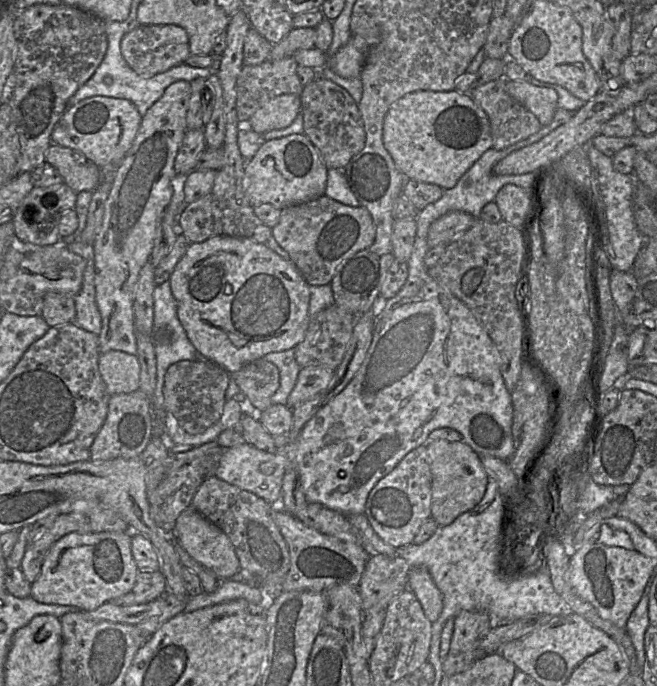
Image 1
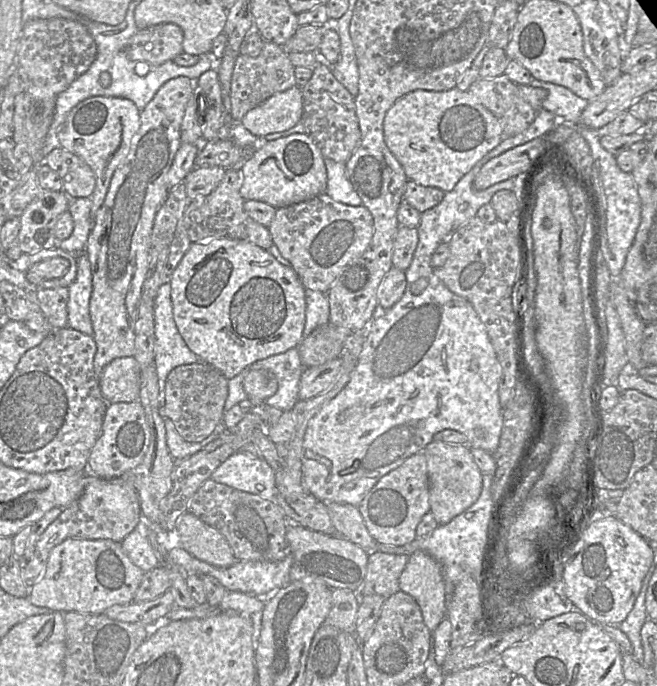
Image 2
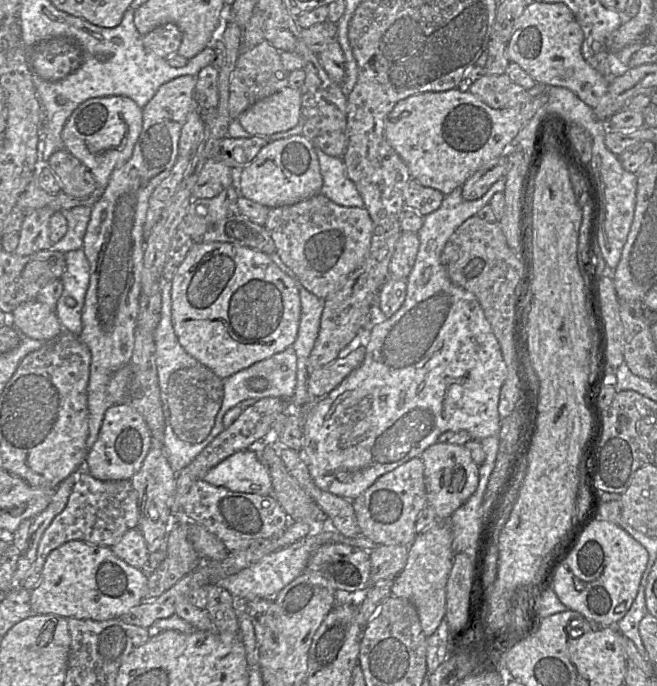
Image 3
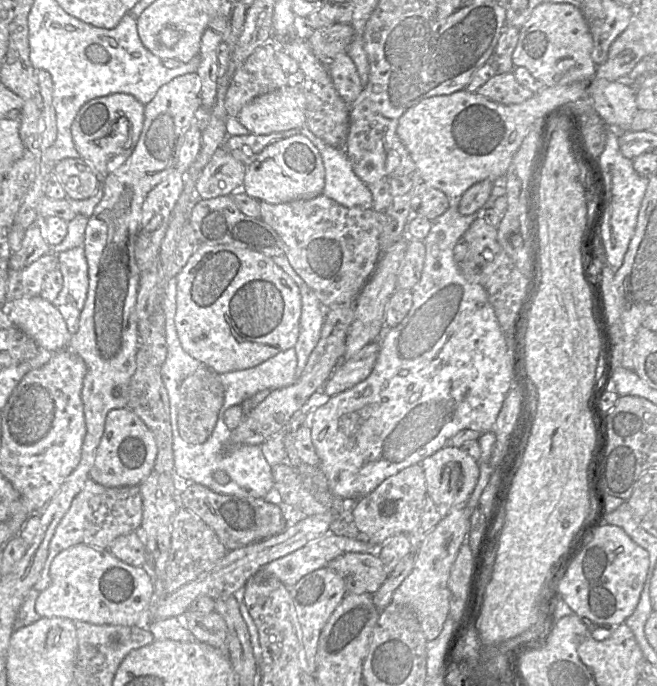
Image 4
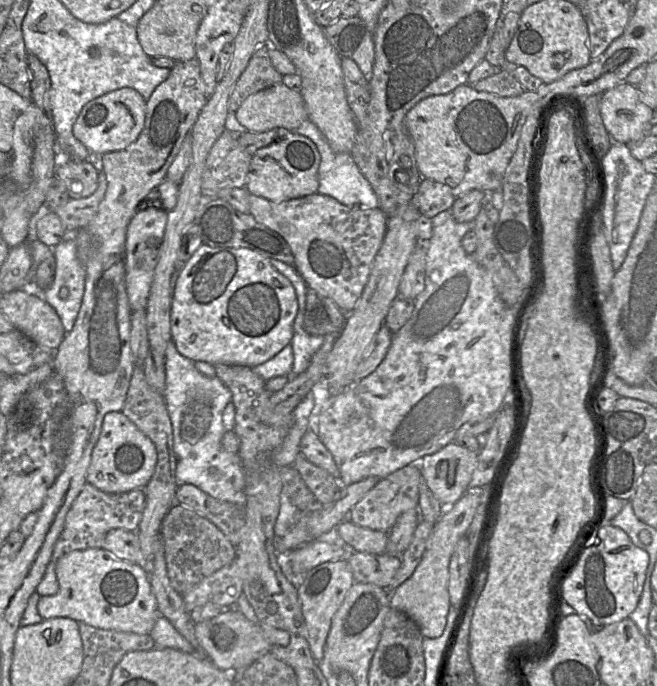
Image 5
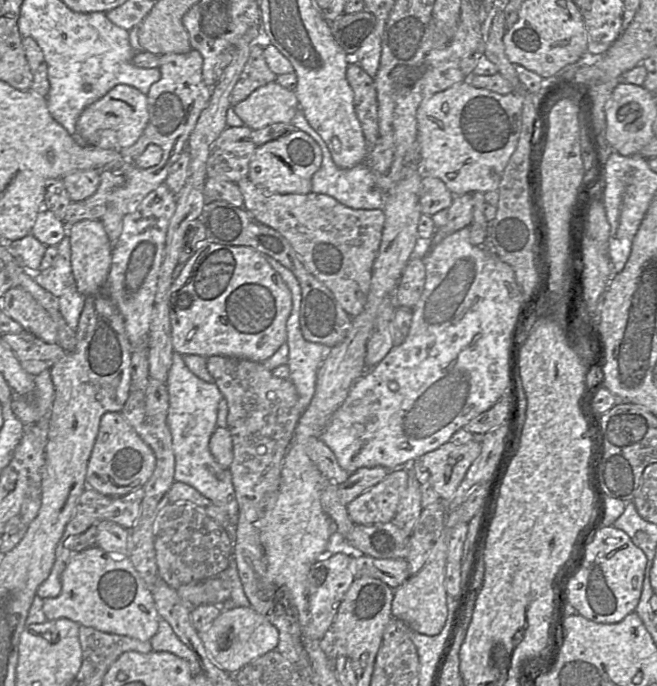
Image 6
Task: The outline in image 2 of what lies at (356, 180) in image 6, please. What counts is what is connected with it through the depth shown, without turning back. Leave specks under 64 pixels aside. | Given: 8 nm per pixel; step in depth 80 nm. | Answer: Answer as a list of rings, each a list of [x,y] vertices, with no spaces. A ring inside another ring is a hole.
[[[324,159],[327,174],[325,194],[336,202],[349,206],[361,206],[362,201],[346,176],[345,164]]]

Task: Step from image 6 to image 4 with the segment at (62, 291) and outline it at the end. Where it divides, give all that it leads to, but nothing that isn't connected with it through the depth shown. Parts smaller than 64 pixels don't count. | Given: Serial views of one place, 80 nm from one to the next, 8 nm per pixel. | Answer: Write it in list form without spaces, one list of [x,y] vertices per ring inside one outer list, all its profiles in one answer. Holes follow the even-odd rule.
[[[83,246],[57,254],[63,286],[52,302],[61,313],[71,335],[79,328],[79,318],[89,287],[88,263]]]

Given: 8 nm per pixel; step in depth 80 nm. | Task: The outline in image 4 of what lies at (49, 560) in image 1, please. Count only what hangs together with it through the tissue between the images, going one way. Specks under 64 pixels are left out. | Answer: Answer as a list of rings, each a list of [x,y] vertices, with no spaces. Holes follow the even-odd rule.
[[[75,544],[59,552],[49,568],[50,585],[35,601],[41,617],[62,617],[97,625],[147,628],[150,608],[155,600],[154,579],[143,566],[132,566],[112,555],[108,549]]]

